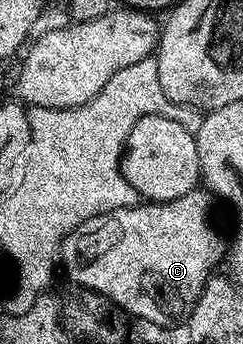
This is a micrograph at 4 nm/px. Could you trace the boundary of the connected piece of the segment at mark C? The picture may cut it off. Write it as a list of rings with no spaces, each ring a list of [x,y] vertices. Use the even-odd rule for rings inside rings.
[[[195,190],[191,194],[183,194],[183,198],[175,198],[171,202],[138,202],[131,208],[116,208],[114,212],[105,212],[101,216],[91,218],[87,222],[83,222],[71,234],[67,234],[61,242],[59,249],[60,263],[65,263],[65,272],[70,276],[74,285],[90,288],[93,292],[99,292],[102,296],[113,301],[122,312],[130,317],[138,316],[141,320],[146,320],[149,324],[177,324],[188,321],[191,310],[195,306],[195,302],[199,302],[199,298],[203,294],[205,284],[209,281],[209,277],[214,275],[217,263],[224,261],[227,256],[227,244],[219,233],[213,229],[213,224],[209,221],[209,199],[210,193],[205,190]]]

